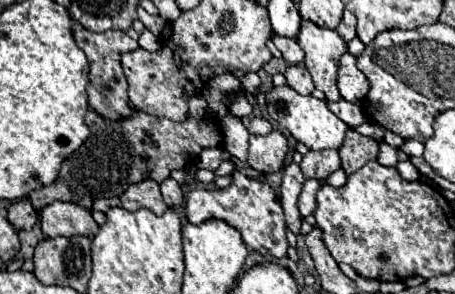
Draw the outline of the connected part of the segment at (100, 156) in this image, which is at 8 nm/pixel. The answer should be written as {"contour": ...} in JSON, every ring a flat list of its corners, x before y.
{"contour":[[88,110,84,116,84,124,90,128,90,136,86,138,84,146,80,146,62,162,60,174,54,184,30,192,30,202,36,210,42,210,54,200,76,202,82,208,90,210,94,198,120,196,128,186,138,184,146,178,164,182,172,170,196,164,198,154,204,148,222,146,222,136,218,134,214,118,202,122,196,122,194,118,172,122,168,118,156,118,142,110,134,110,130,118,110,122]]}

